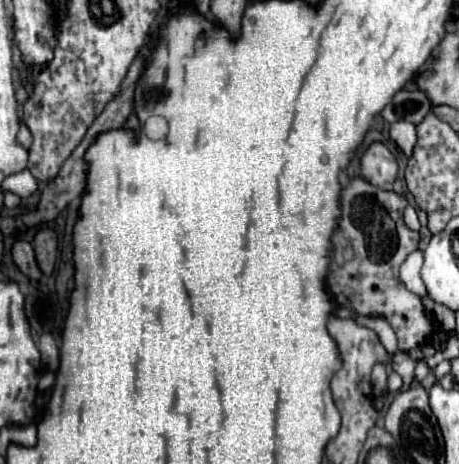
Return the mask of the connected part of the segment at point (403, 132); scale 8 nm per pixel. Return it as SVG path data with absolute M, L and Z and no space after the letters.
M399 120L399 122L391 124L391 130L389 130L389 132L391 132L391 138L397 142L397 146L399 146L407 156L411 156L413 146L415 146L415 140L417 140L417 136L415 136L415 126L409 124L409 122Z

